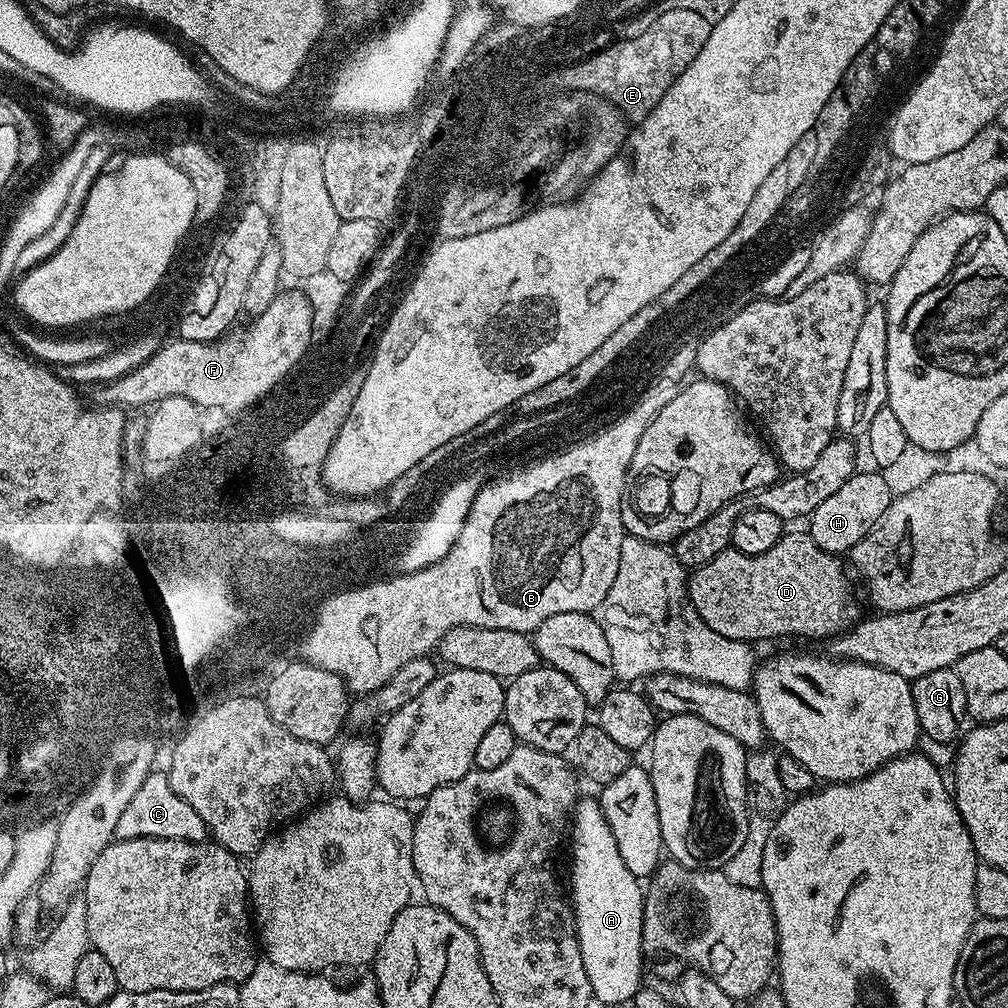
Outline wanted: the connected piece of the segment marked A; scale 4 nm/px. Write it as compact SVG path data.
M577 799L574 804L574 811L570 817L570 840L572 836L572 896L570 892L570 903L572 906L572 914L576 918L576 936L578 938L578 946L582 950L582 966L586 966L586 978L590 978L590 986L592 987L593 997L597 1001L600 1000L604 1004L624 1004L626 1005L633 999L637 991L642 988L640 975L643 974L644 968L646 972L646 961L644 951L642 950L642 922L644 921L644 894L645 889L642 887L641 881L634 875L630 874L630 870L626 870L626 862L622 862L622 854L618 854L618 846L614 842L614 834L610 834L610 826L606 822L606 818L600 809L599 799L592 800Z

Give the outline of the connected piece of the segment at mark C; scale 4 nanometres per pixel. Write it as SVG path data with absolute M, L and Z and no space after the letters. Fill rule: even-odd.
M149 771L148 776L138 786L134 798L126 805L126 810L118 817L115 833L116 840L137 840L138 838L154 838L155 840L195 840L204 842L209 839L208 828L194 814L194 808L170 786L167 775L163 771Z

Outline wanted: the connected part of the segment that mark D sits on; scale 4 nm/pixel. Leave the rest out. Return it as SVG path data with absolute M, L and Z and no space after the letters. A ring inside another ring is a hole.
M789 531L778 543L770 546L770 550L757 556L729 550L695 569L690 576L688 594L702 622L726 638L749 642L772 640L775 636L788 636L791 632L796 636L835 638L857 623L862 613L852 597L848 576L836 561L839 559L833 553L819 548L811 536L800 532Z

